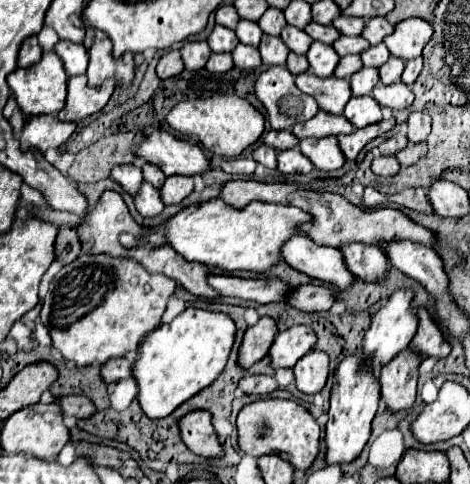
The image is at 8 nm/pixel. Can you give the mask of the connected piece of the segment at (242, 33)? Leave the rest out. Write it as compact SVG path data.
M245 19L239 21L235 33L237 33L237 39L239 39L243 45L251 45L251 47L257 47L259 41L261 41L261 35L263 35L257 23L245 21Z

